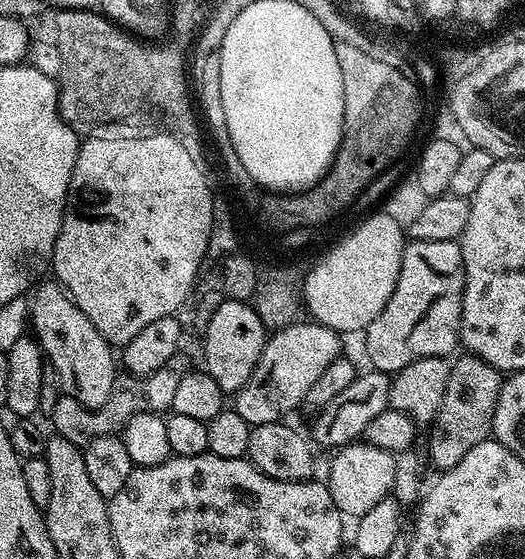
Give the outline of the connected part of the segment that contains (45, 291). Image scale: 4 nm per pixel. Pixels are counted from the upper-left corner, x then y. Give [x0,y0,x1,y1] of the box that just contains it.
[29,281,115,410]

